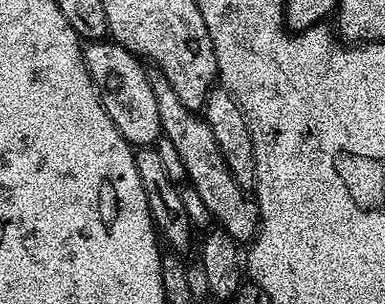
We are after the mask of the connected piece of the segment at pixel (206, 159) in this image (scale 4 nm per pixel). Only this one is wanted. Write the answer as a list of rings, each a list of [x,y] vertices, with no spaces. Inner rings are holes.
[[[152,75],[151,85],[157,98],[157,110],[161,114],[163,135],[169,138],[169,142],[173,142],[177,154],[181,154],[187,180],[205,202],[212,221],[237,242],[254,240],[259,227],[259,206],[229,174],[229,166],[225,166],[225,158],[221,158],[221,150],[213,138],[213,130],[209,130],[206,119],[198,111],[187,108],[185,102],[177,98],[177,90],[173,90],[173,86],[169,86],[163,76]]]

